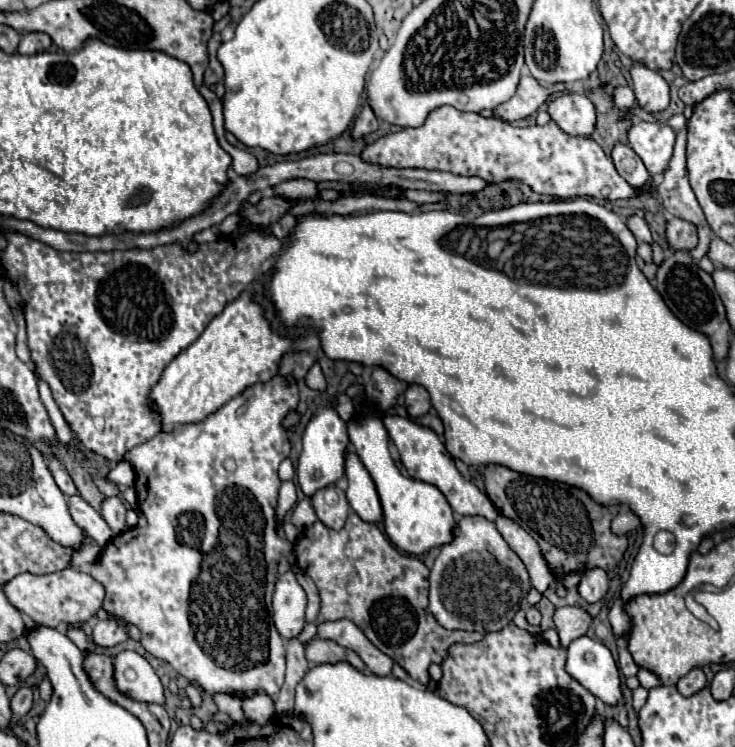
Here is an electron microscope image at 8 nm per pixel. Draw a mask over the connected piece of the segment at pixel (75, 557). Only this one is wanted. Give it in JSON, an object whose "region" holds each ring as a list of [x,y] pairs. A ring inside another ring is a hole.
{"region":[[[92,543],[90,547],[80,549],[80,551],[72,553],[72,555],[70,555],[70,565],[74,565],[74,567],[82,567],[82,565],[86,565],[86,563],[94,561],[94,559],[96,559],[96,555],[100,553],[100,549],[102,549],[102,547],[100,547],[98,543]]]}

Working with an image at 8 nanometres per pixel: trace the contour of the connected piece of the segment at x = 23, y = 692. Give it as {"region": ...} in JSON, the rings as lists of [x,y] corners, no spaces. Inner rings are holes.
{"region":[[[22,687],[22,689],[10,699],[10,709],[12,709],[10,727],[14,727],[14,725],[18,723],[18,719],[30,711],[30,707],[32,707],[32,687]]]}

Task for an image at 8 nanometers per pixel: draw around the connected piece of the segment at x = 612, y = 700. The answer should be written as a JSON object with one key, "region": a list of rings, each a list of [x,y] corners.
{"region":[[[582,635],[568,645],[566,673],[606,705],[616,705],[622,699],[620,673],[610,651],[588,635]]]}

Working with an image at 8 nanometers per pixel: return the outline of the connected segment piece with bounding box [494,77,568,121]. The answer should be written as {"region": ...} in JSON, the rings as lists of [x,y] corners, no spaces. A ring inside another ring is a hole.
{"region":[[[522,77],[518,83],[518,91],[516,95],[502,103],[500,107],[494,109],[494,113],[502,119],[502,121],[518,121],[518,119],[526,119],[532,113],[538,111],[538,107],[548,99],[550,93],[554,91],[568,91],[566,85],[556,83],[552,87],[540,87],[536,83],[536,79],[532,77]]]}

